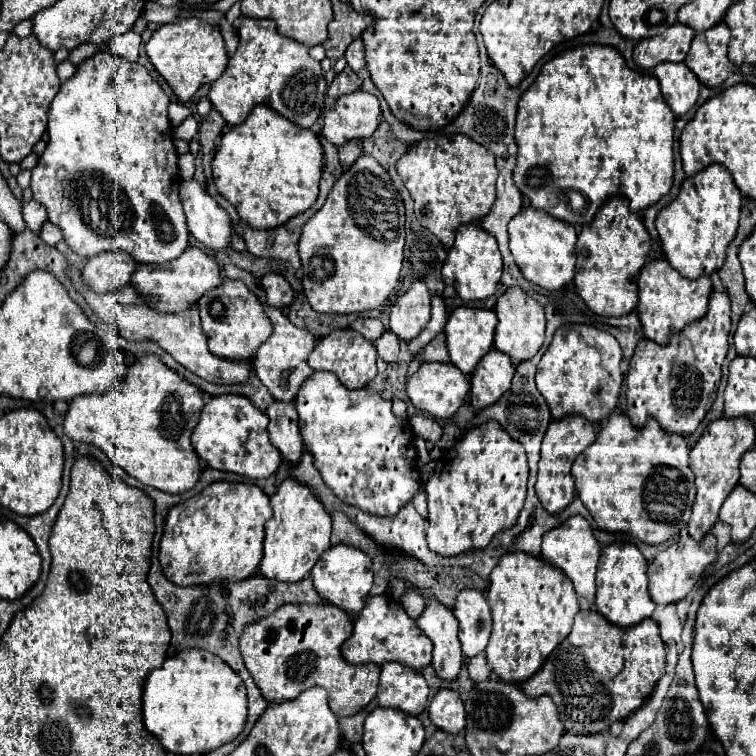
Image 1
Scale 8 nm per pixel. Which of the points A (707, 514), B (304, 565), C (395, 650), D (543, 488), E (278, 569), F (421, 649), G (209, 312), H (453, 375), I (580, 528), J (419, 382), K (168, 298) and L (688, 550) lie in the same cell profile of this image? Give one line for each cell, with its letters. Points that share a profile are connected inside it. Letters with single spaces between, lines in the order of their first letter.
A
B E
C F
D
G
H J
I
K
L

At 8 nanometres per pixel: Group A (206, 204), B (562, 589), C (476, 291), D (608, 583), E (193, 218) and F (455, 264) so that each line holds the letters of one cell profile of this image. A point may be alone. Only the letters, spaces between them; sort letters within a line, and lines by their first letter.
A E
B
C F
D

